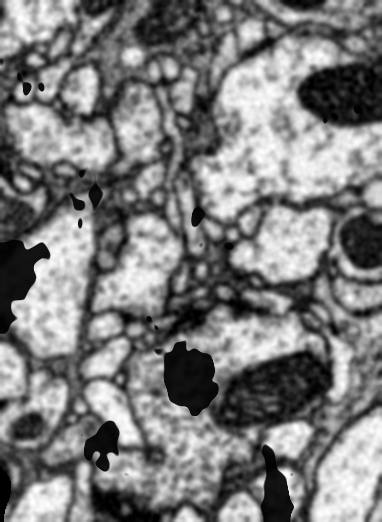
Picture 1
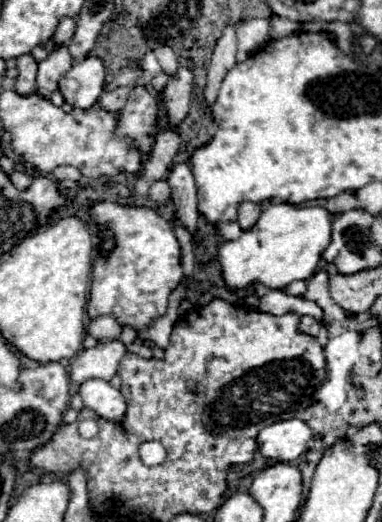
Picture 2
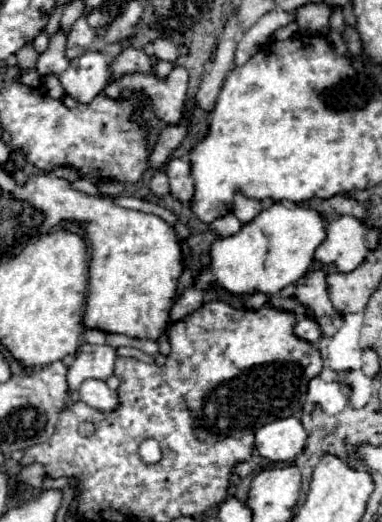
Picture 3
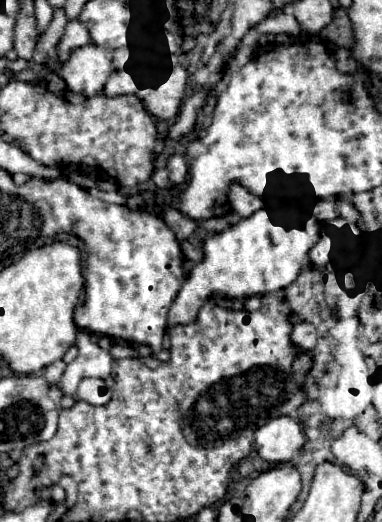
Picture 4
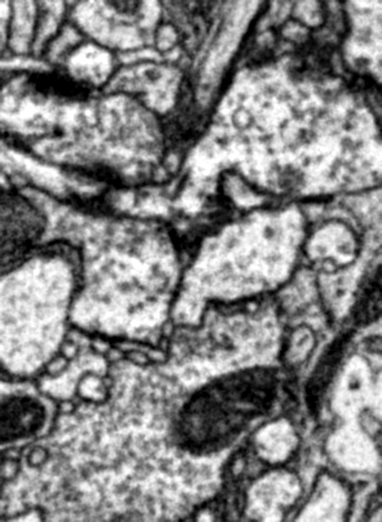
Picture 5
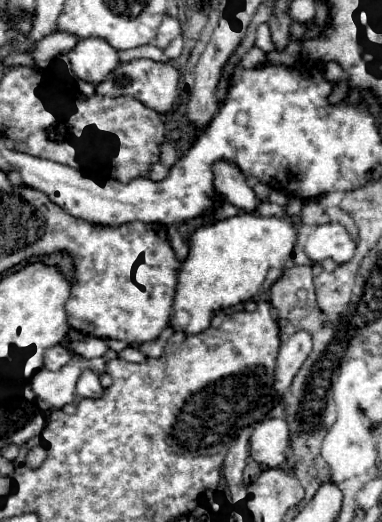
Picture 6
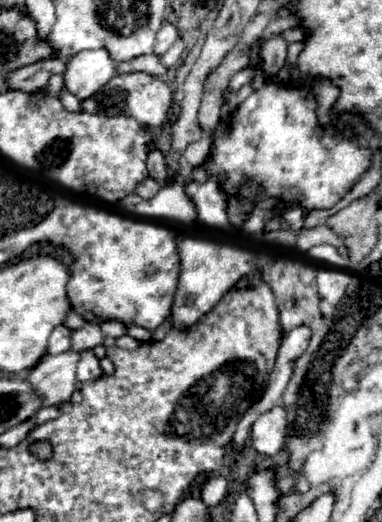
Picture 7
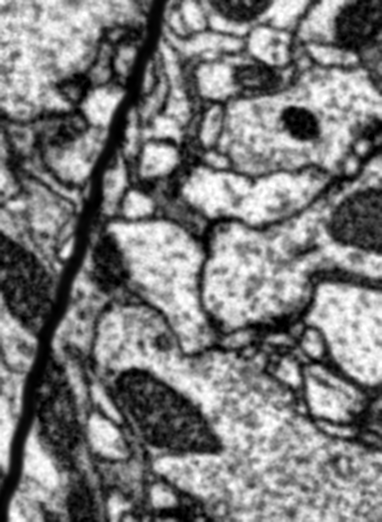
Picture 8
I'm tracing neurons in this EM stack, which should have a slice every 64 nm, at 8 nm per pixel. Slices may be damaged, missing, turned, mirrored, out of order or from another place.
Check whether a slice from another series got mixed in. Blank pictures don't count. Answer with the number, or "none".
none

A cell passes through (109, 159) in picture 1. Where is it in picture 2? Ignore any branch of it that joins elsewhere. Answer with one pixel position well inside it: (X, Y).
(46, 137)

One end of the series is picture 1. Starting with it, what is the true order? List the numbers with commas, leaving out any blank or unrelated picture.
1, 2, 3, 4, 5, 6, 7, 8

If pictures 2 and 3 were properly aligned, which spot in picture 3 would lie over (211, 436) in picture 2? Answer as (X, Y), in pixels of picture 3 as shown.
(211, 436)

